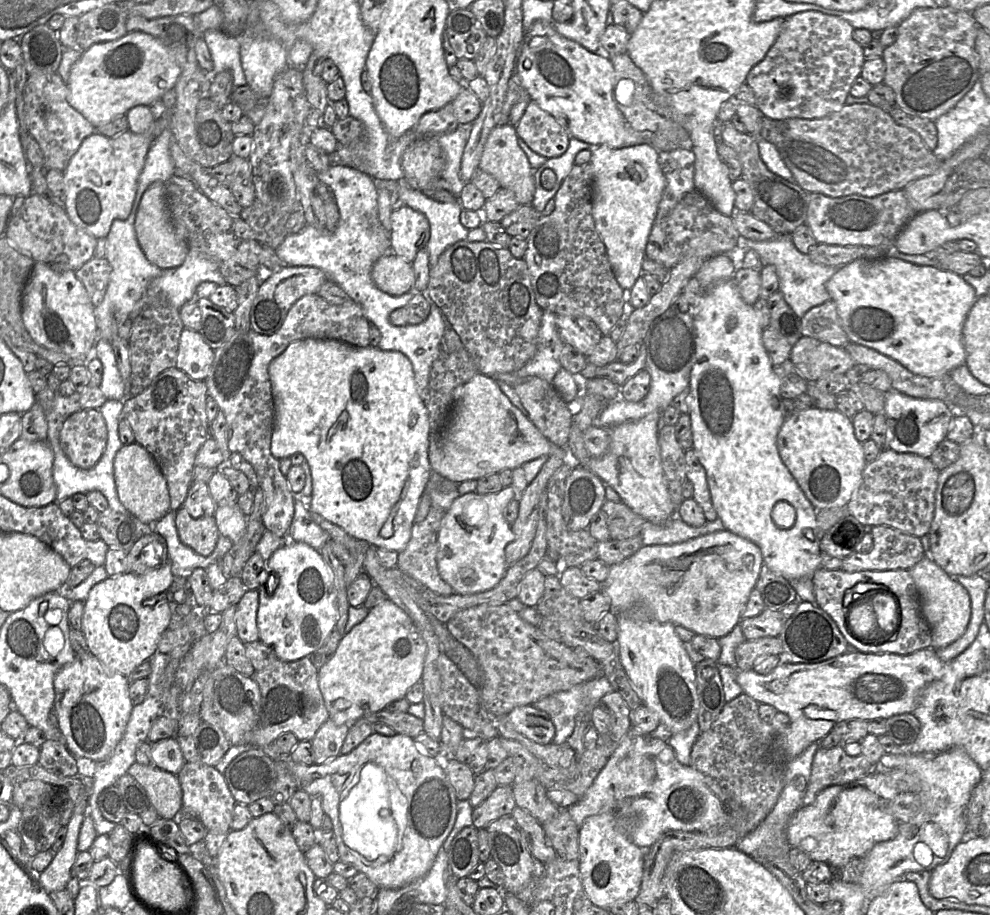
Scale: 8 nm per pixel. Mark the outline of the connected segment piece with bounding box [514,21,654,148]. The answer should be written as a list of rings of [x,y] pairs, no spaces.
[[[536,21],[533,23],[530,30],[528,30],[525,35],[521,45],[521,49],[516,60],[516,68],[514,75],[517,78],[517,83],[528,92],[531,101],[537,103],[537,105],[544,111],[551,114],[570,134],[571,137],[574,137],[580,141],[588,143],[594,146],[607,146],[610,148],[625,148],[634,145],[639,145],[643,143],[648,143],[649,134],[654,132],[641,132],[633,129],[628,121],[625,119],[623,113],[621,112],[619,103],[615,96],[615,90],[617,85],[623,79],[614,69],[614,66],[610,60],[610,56],[603,56],[599,53],[592,53],[579,45],[578,43],[565,38],[564,36],[560,35],[554,28],[553,23],[545,22],[545,21]]]

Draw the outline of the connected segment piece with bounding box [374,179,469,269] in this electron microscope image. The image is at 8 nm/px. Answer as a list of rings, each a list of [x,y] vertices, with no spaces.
[[[374,179],[374,182],[378,190],[387,189],[390,192],[397,191],[399,185],[399,196],[404,201],[404,206],[423,213],[428,219],[430,236],[426,249],[429,253],[430,269],[447,247],[466,239],[469,230],[460,222],[463,208],[457,197],[453,202],[441,203],[425,196],[422,191],[411,188],[404,179]]]

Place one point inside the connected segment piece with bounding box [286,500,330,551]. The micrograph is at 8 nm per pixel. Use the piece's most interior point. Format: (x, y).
(303, 529)

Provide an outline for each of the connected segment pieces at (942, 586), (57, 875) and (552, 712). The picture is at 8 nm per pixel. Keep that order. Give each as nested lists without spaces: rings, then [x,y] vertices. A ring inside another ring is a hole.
[[[926,555],[909,572],[920,595],[922,615],[931,628],[929,648],[936,650],[948,646],[963,635],[969,623],[971,602],[967,590]]]
[[[81,789],[78,803],[68,825],[66,838],[51,863],[37,875],[38,883],[49,893],[65,890],[78,854],[78,836],[84,818],[88,815],[88,791]]]
[[[601,675],[597,678],[587,680],[583,683],[574,685],[566,691],[560,691],[544,697],[536,702],[533,705],[547,712],[555,725],[555,736],[552,742],[556,744],[567,743],[567,739],[572,734],[575,724],[576,717],[579,713],[589,713],[589,722],[590,722],[590,712],[591,710],[599,704],[600,699],[607,693],[614,691],[612,684],[604,675]]]

